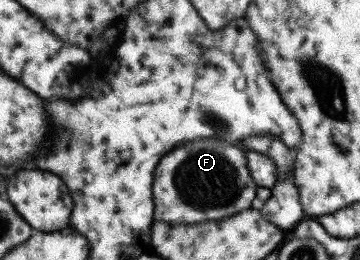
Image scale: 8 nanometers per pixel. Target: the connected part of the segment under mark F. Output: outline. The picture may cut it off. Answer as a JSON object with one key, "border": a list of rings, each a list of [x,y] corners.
{"border":[[[207,139],[184,144],[166,155],[155,172],[155,220],[168,222],[170,226],[188,226],[236,216],[237,212],[250,208],[256,186],[248,176],[244,152],[241,145]]]}

